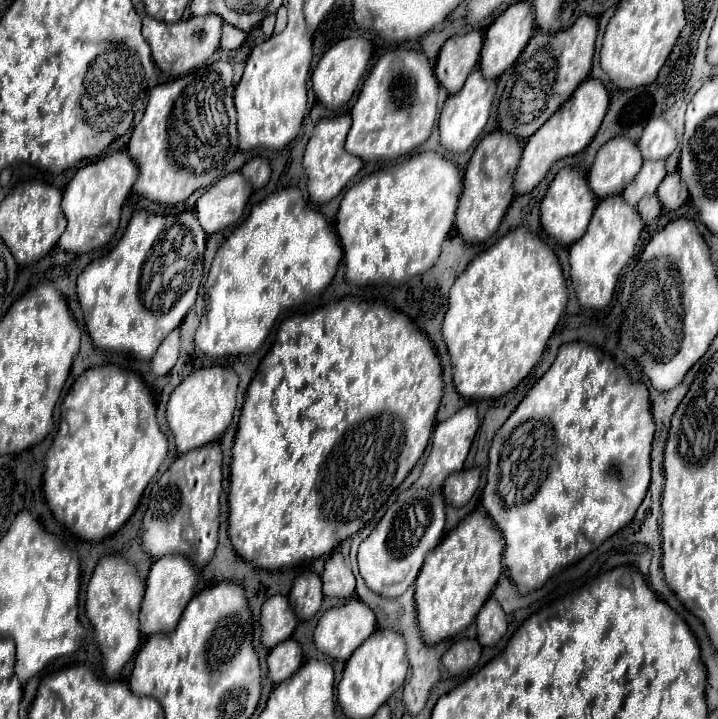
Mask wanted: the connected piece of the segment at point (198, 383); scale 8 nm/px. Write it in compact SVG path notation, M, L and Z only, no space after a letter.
M211 366L201 368L189 374L173 392L167 404L167 422L175 436L177 452L185 454L189 450L201 448L209 442L219 442L223 432L233 420L235 412L235 392L237 392L239 378L233 370Z

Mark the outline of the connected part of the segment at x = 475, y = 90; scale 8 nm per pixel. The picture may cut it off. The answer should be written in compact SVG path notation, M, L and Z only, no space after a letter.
M473 70L469 74L463 90L445 100L441 118L439 118L439 136L441 136L441 146L445 150L461 154L473 146L473 142L481 136L481 132L489 120L489 110L493 104L495 88L497 88L495 80L487 80L487 78L483 78L483 74L479 70Z

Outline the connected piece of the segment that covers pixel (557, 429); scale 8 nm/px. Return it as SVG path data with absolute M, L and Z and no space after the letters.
M571 342L571 344L561 346L553 366L547 370L547 374L543 378L539 378L535 382L535 386L527 392L527 396L521 400L521 404L515 408L515 412L497 430L497 434L491 442L491 448L489 448L487 486L483 490L481 504L505 538L505 566L521 594L529 594L529 592L541 588L555 572L585 558L589 552L599 548L607 538L611 538L617 530L621 530L625 524L629 524L633 520L637 508L641 506L641 502L645 498L649 482L651 482L653 432L655 432L655 422L653 422L651 404L649 404L649 390L645 384L631 382L627 372L623 370L623 366L617 366L615 360L597 346L591 346L585 342Z

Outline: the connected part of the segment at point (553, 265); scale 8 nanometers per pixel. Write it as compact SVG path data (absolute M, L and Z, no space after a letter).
M523 226L511 230L495 246L475 256L449 292L449 310L441 326L453 364L455 390L469 400L499 398L511 392L541 360L567 300L567 284L555 252Z

